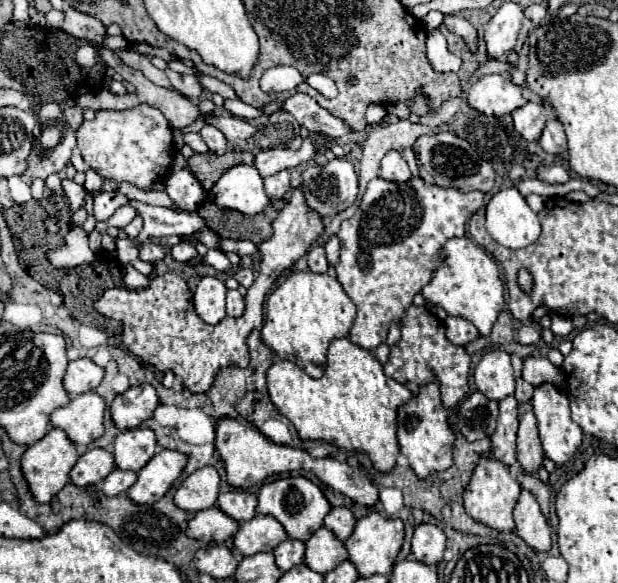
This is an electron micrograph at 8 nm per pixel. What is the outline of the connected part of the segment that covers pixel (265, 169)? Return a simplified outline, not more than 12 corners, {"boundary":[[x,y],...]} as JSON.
{"boundary":[[315,136],[299,150],[269,148],[255,154],[259,174],[305,164],[315,156]]}

